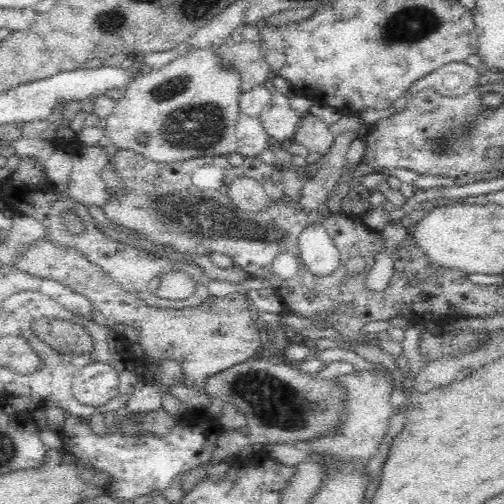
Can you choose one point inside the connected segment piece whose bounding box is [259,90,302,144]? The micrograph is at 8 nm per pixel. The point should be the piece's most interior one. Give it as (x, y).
(279, 120)

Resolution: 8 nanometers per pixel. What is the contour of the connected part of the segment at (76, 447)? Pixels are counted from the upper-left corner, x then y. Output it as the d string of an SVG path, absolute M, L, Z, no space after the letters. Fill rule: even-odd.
M65 413L64 426L58 430L58 435L62 440L64 450L73 454L78 462L85 464L88 468L105 472L110 477L108 492L112 497L119 500L133 500L138 496L151 493L153 490L164 490L172 484L172 480L176 476L182 476L199 464L208 462L222 432L222 430L212 431L208 422L200 422L200 424L192 424L192 426L177 423L164 436L156 436L153 432L134 432L129 435L116 432L100 436L88 427L88 421L81 416Z

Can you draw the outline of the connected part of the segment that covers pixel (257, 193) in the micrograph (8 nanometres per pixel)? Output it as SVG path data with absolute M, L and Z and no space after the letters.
M239 177L230 184L227 195L244 212L258 212L272 204L268 193L251 177Z

